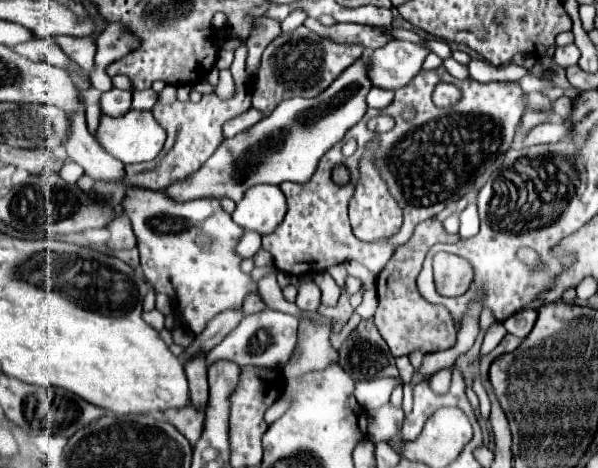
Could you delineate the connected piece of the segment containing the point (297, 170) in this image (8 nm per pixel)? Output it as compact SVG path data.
M363 57L347 67L341 77L333 81L333 87L327 87L313 99L291 97L281 101L269 117L263 117L249 131L243 131L231 139L223 139L215 153L193 175L171 183L163 189L163 193L179 203L205 197L229 197L233 201L239 201L249 187L259 183L307 183L313 171L317 171L317 163L321 161L321 157L333 145L337 145L367 111L365 97L373 85L367 79L365 63L367 59Z

